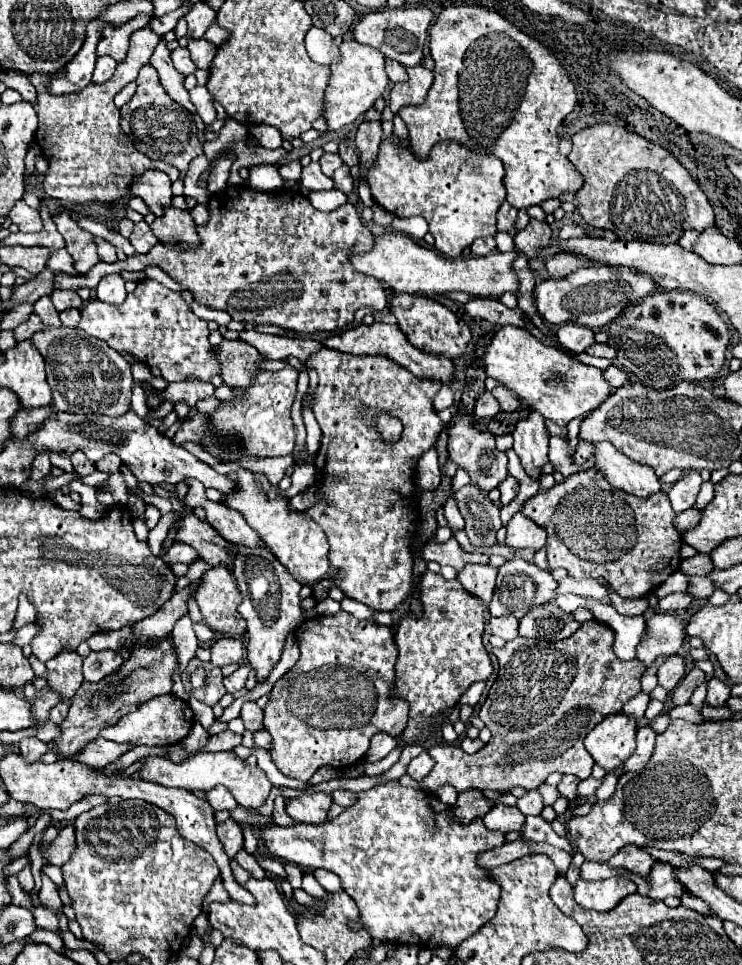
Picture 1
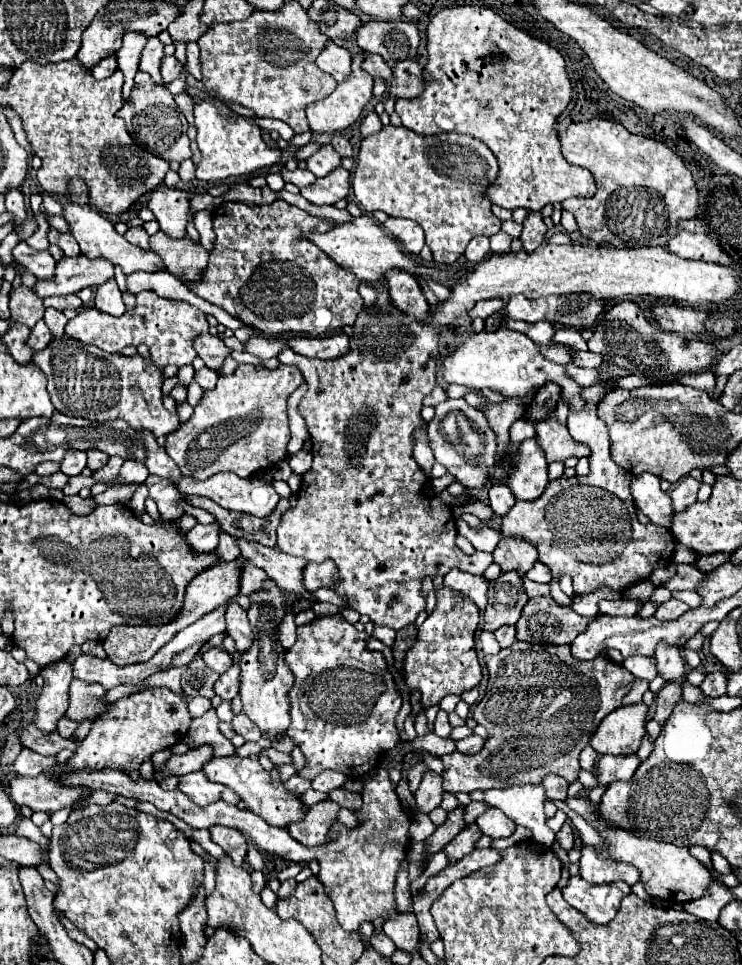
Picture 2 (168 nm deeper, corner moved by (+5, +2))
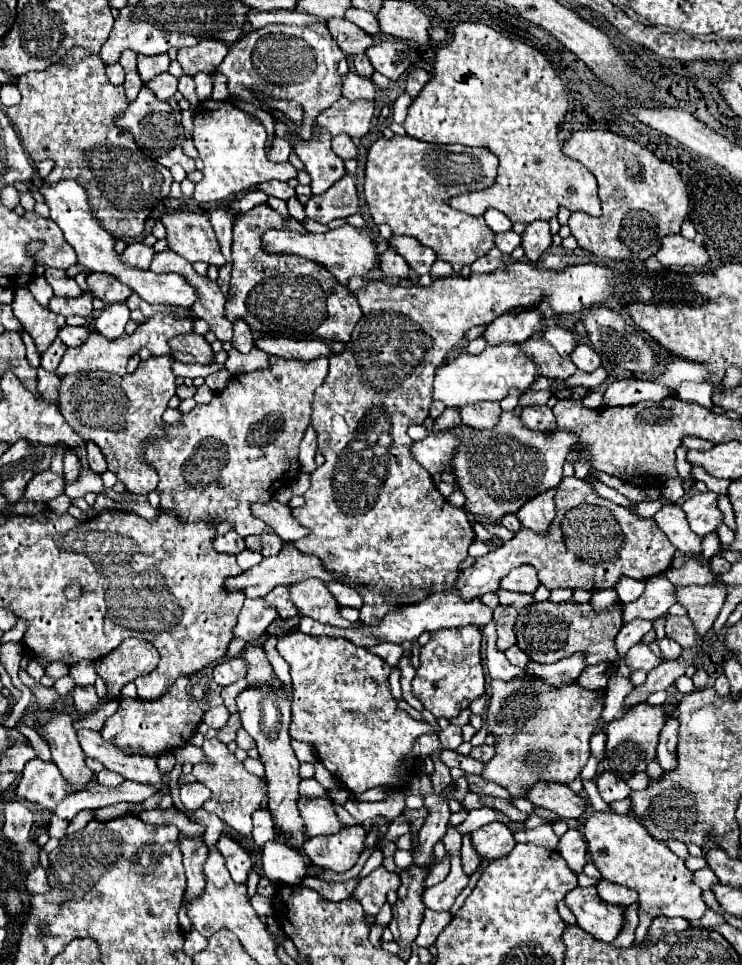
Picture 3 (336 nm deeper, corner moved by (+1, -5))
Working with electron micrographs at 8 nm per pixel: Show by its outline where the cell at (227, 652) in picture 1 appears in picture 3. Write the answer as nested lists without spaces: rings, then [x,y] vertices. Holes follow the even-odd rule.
[[[243,657],[225,659],[213,667],[213,679],[223,687],[231,685],[237,679],[243,679],[245,675],[247,675],[247,663]]]

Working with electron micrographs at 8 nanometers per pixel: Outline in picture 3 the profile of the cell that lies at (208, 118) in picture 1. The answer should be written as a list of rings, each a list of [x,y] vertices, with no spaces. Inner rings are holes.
[[[205,101],[195,111],[195,129],[193,129],[193,143],[199,151],[201,161],[205,163],[203,179],[195,185],[193,199],[197,203],[211,203],[227,199],[235,193],[249,191],[251,187],[265,183],[265,181],[289,181],[297,177],[297,169],[291,163],[271,163],[265,155],[267,131],[263,123],[241,111],[231,101]]]

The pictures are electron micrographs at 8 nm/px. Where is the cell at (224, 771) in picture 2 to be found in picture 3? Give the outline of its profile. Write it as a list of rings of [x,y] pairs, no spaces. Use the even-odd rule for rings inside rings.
[[[301,797],[299,811],[301,811],[301,817],[307,825],[309,837],[335,835],[343,827],[343,823],[337,819],[335,805],[329,797],[315,797],[315,799]]]

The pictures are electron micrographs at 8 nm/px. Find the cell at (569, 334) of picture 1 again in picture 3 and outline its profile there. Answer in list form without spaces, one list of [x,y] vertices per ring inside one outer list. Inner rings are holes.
[[[577,345],[575,351],[571,353],[571,361],[577,365],[577,369],[587,373],[601,367],[601,357],[589,345]]]

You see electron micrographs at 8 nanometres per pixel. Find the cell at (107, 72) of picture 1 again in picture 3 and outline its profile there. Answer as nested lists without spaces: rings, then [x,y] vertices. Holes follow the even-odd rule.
[[[119,63],[107,65],[107,77],[109,77],[109,81],[111,81],[113,85],[121,85],[123,79],[125,79],[125,71],[123,71],[123,67],[121,67]]]

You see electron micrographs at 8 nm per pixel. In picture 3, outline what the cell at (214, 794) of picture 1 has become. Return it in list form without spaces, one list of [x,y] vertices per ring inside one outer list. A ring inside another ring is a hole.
[[[183,783],[181,785],[181,803],[187,809],[199,809],[209,799],[209,789],[201,783]]]

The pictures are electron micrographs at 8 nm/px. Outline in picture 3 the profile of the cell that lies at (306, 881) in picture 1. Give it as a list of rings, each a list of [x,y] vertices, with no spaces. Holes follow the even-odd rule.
[[[376,849],[370,855],[369,859],[366,861],[363,869],[361,870],[361,872],[358,876],[358,879],[362,879],[363,877],[366,877],[367,875],[369,875],[376,868],[381,866],[382,862],[383,862],[383,853],[381,850]]]

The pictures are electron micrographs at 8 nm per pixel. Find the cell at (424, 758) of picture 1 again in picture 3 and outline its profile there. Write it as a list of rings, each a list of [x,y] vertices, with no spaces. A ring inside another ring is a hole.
[[[429,795],[425,797],[425,807],[431,809],[431,813],[425,819],[425,825],[419,831],[419,853],[413,857],[413,865],[417,867],[429,867],[433,861],[433,847],[439,843],[447,831],[447,821],[451,817],[447,801],[441,795]]]

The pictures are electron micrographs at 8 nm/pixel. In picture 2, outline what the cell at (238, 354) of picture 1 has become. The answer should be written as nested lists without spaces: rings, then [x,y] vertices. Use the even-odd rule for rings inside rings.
[[[211,334],[197,336],[197,340],[193,342],[193,348],[199,354],[199,358],[205,362],[205,366],[211,370],[219,370],[225,358],[231,354],[225,342],[219,336],[211,336]]]

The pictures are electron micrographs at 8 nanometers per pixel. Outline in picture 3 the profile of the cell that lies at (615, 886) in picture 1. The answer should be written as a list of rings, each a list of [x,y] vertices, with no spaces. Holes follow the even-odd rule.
[[[575,887],[565,897],[567,907],[577,919],[577,925],[603,943],[611,943],[623,927],[623,909],[607,905],[599,899],[595,887]]]

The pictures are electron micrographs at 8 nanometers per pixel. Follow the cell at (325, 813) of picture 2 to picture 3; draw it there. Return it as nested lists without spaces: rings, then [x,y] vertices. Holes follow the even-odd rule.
[[[343,827],[335,835],[311,837],[303,845],[303,853],[309,861],[321,869],[329,869],[333,873],[349,871],[359,855],[365,849],[367,831],[359,827]]]

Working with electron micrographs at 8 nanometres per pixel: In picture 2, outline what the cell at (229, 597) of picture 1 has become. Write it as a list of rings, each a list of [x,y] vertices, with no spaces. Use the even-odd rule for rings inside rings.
[[[229,602],[229,608],[225,612],[225,620],[227,620],[227,634],[235,640],[235,646],[239,652],[245,652],[251,646],[253,640],[253,632],[247,620],[247,612],[235,602]]]

